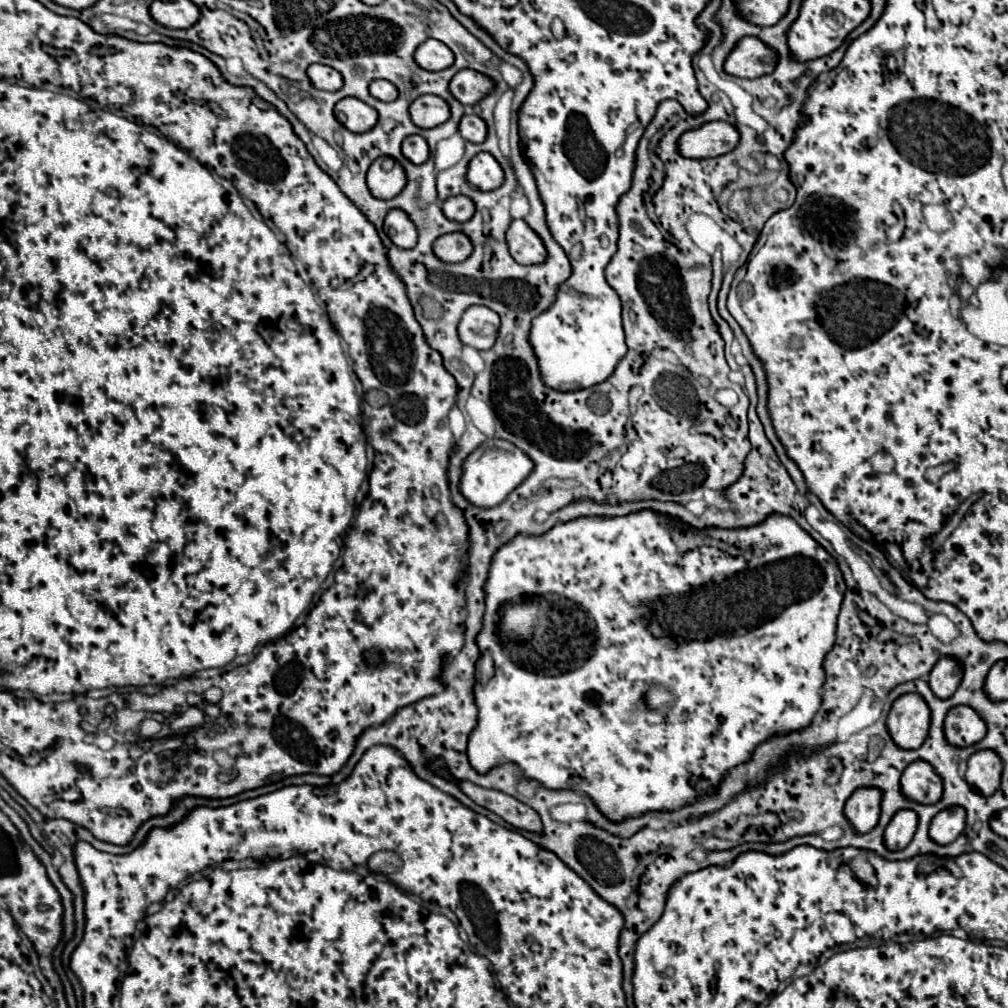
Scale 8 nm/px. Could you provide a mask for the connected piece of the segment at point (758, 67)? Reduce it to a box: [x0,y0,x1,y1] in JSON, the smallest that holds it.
[723,36,777,78]

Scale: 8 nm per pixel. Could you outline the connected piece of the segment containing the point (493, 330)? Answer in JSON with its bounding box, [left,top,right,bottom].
[457,306,499,350]

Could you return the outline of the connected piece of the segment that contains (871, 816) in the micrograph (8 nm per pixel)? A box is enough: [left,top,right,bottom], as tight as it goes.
[843,788,881,834]

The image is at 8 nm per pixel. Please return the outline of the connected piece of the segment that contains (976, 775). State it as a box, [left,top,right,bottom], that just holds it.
[965,750,1003,796]

